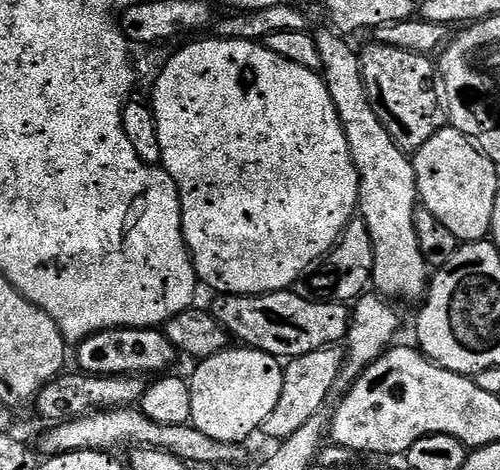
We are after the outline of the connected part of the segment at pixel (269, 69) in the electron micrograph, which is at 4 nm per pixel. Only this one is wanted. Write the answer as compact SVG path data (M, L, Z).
M217 36L205 38L187 41L183 50L176 51L167 60L166 67L158 74L158 83L154 86L154 98L152 97L162 153L160 166L170 173L182 197L182 231L186 237L186 247L194 259L194 271L203 287L211 286L218 290L219 295L275 294L277 290L290 290L311 267L333 250L360 206L358 170L354 167L354 157L348 148L342 121L336 112L336 104L332 104L326 79L319 71L300 68L300 64L292 64L292 60L276 56L276 52L260 42Z

